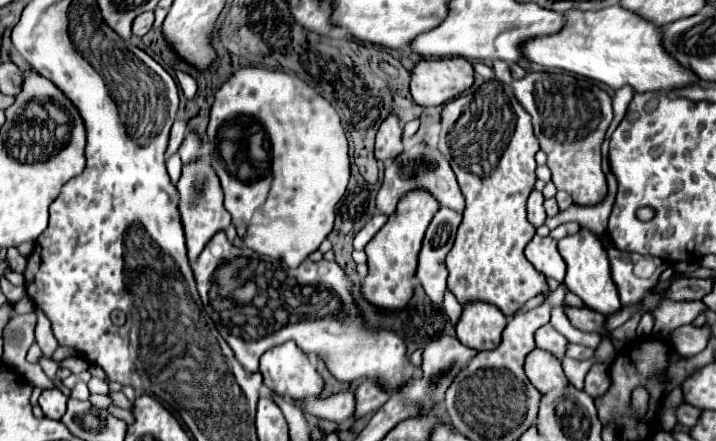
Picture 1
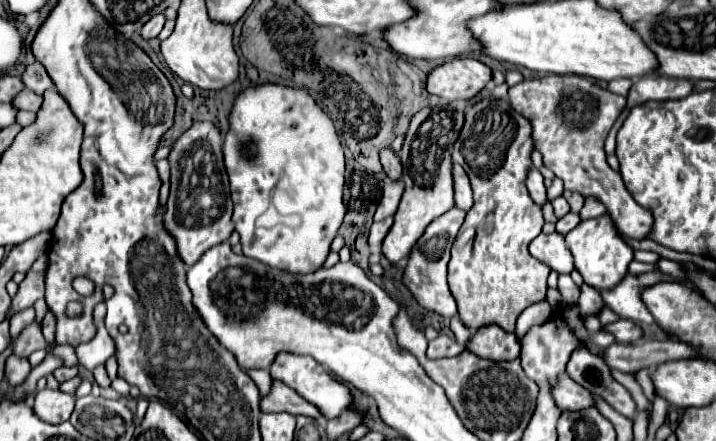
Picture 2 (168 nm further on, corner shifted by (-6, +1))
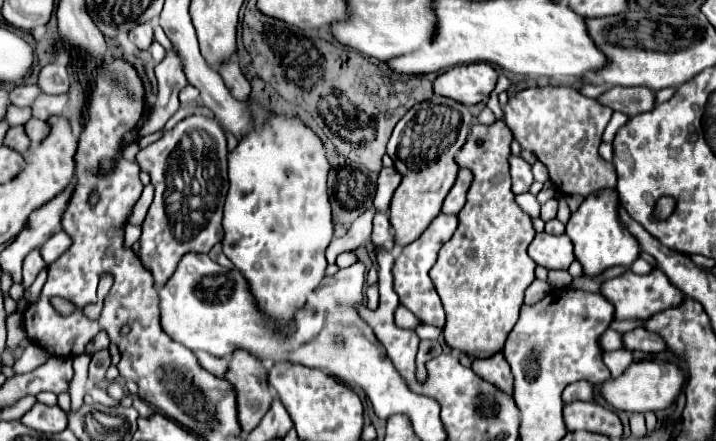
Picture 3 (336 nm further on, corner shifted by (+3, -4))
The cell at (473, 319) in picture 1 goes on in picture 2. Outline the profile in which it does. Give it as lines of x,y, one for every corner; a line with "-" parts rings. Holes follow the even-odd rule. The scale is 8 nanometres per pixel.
488,324
476,330
466,346
470,352
488,360
512,360
520,356
520,344
514,332
506,332
496,324

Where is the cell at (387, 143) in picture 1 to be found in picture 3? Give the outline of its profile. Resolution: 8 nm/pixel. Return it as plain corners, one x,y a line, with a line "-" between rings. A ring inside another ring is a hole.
391,167
391,169
381,169
379,179
377,179
377,193
373,199
373,205
377,211
387,211
391,197
395,193
395,189
399,187
401,175

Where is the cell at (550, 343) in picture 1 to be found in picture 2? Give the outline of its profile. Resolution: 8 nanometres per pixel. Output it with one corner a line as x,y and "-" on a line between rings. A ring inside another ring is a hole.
586,346
572,352
566,372
570,374
570,378
574,382
584,386
586,390
600,394
622,416
634,420
636,402
634,402
632,394
612,378
610,368
604,364
604,360
596,354
592,354

